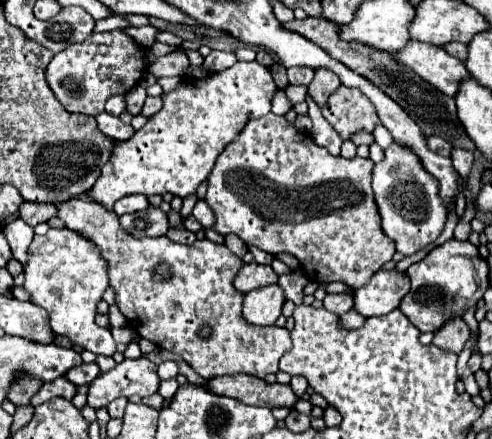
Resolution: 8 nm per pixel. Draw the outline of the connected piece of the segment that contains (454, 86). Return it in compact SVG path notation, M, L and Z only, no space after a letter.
M408 40L408 46L392 56L400 60L406 70L412 70L416 76L424 78L428 84L436 86L448 96L454 96L458 92L460 80L468 76L464 62L446 54L440 46Z

